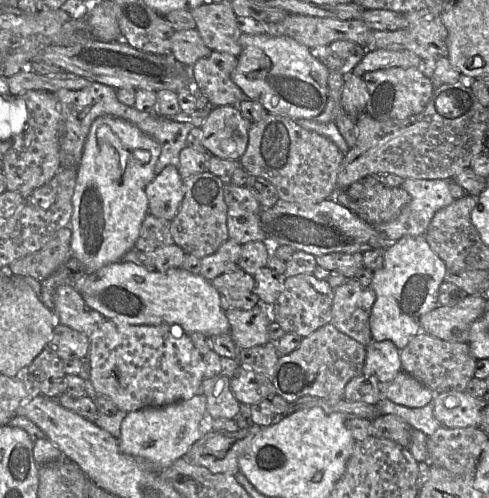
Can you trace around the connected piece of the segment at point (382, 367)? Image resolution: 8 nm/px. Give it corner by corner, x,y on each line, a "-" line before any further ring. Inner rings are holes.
373,340
366,346
363,375
375,376
381,383
389,383
401,371
400,349
392,341

